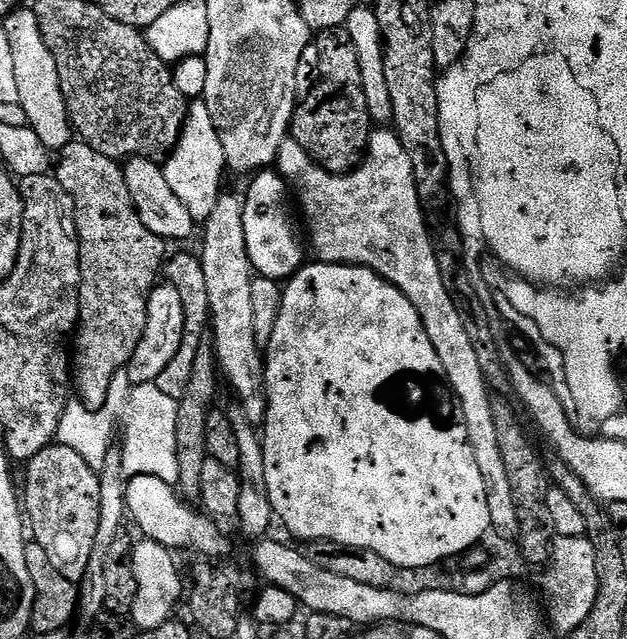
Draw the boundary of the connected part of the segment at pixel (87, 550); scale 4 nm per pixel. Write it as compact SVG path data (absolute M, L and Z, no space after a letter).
M59 443L49 444L35 458L27 462L29 468L25 472L25 492L23 488L23 512L31 529L32 539L43 551L51 566L63 574L72 584L80 585L87 574L87 566L91 562L91 554L95 550L95 538L99 534L99 498L101 497L101 478L99 472L83 460L81 454Z

